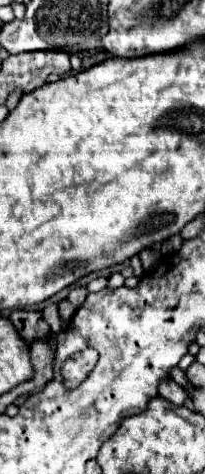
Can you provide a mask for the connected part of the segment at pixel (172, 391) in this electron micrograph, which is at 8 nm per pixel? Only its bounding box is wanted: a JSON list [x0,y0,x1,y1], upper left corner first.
[159,379,187,405]

